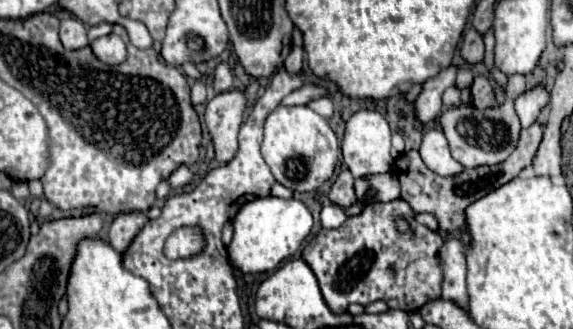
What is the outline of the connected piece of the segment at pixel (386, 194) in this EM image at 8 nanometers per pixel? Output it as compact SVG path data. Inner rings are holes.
M386 172L386 174L378 174L374 178L358 178L356 182L356 196L362 198L368 188L376 188L376 198L372 198L372 202L390 202L400 198L400 184L396 182L396 174L394 172Z

